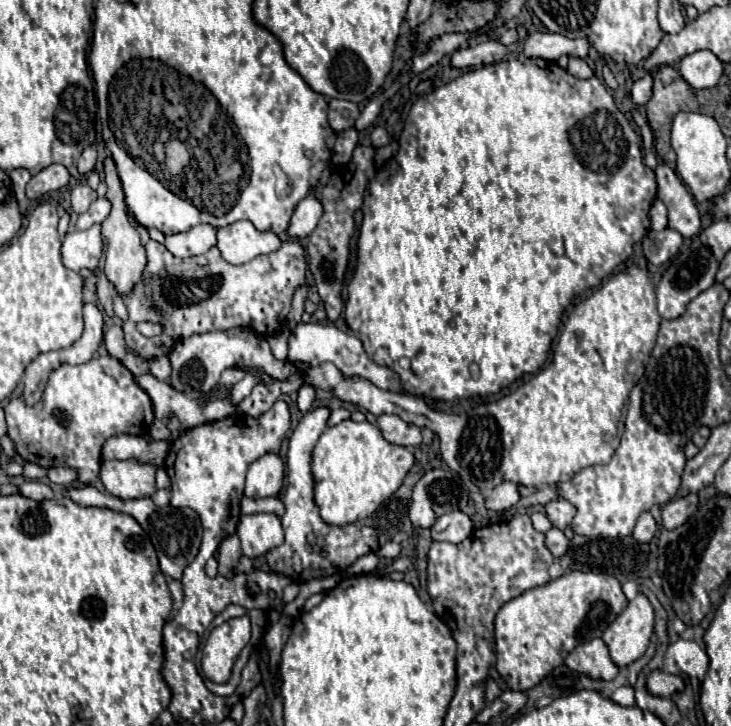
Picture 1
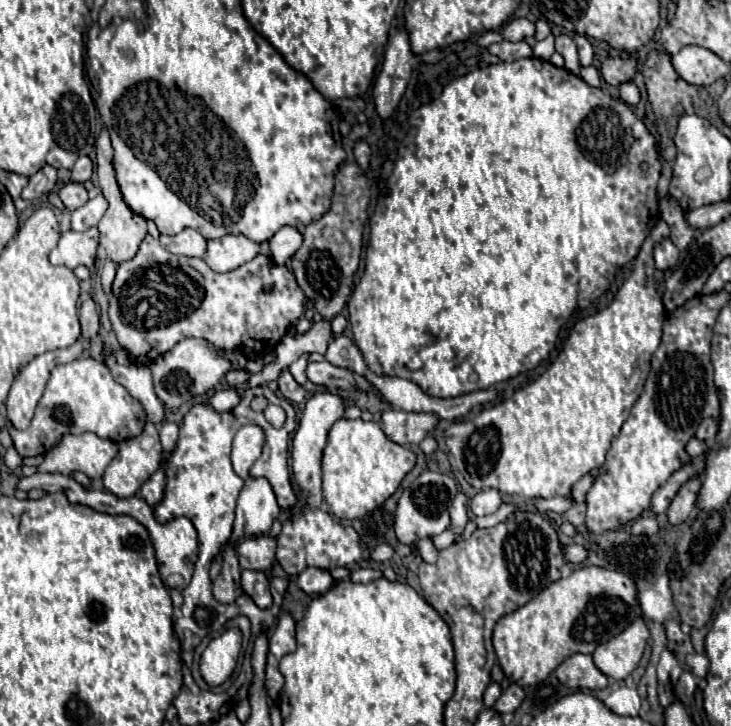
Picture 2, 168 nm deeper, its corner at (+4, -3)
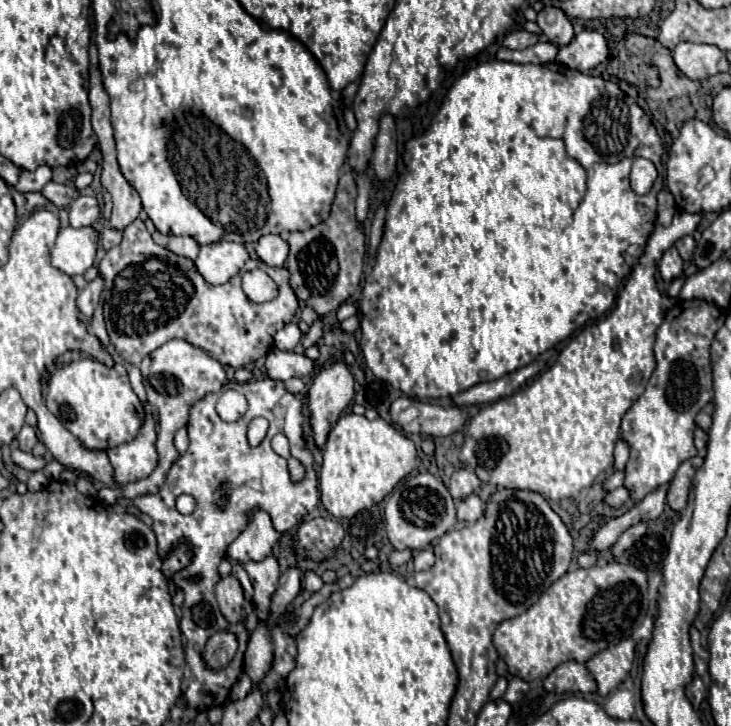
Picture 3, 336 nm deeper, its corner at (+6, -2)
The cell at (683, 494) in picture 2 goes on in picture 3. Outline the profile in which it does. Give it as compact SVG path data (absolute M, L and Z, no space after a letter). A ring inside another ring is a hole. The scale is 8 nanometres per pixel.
M685 461L685 463L679 467L675 479L669 483L667 503L669 503L669 507L671 507L673 511L683 511L683 509L685 509L693 475L695 475L695 467L691 465L691 461Z

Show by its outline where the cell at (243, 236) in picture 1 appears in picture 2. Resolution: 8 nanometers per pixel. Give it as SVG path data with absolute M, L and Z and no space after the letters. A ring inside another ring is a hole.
M227 234L223 238L207 242L205 262L213 272L223 274L223 272L231 272L231 270L243 266L257 254L259 254L259 246L255 242L251 242L249 238L245 238L243 234L239 234L239 236Z

